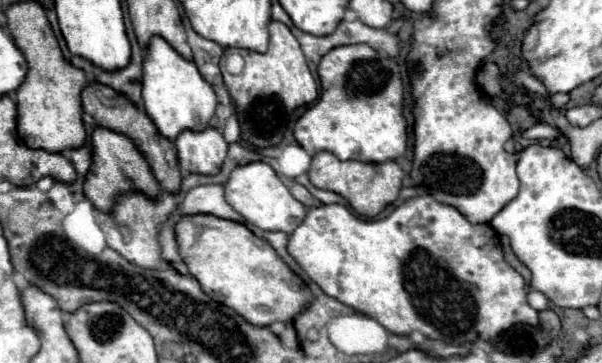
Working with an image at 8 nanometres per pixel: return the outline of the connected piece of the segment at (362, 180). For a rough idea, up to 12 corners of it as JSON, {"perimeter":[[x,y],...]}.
{"perimeter":[[312,158],[316,188],[338,192],[358,214],[376,216],[398,198],[398,162]]}

